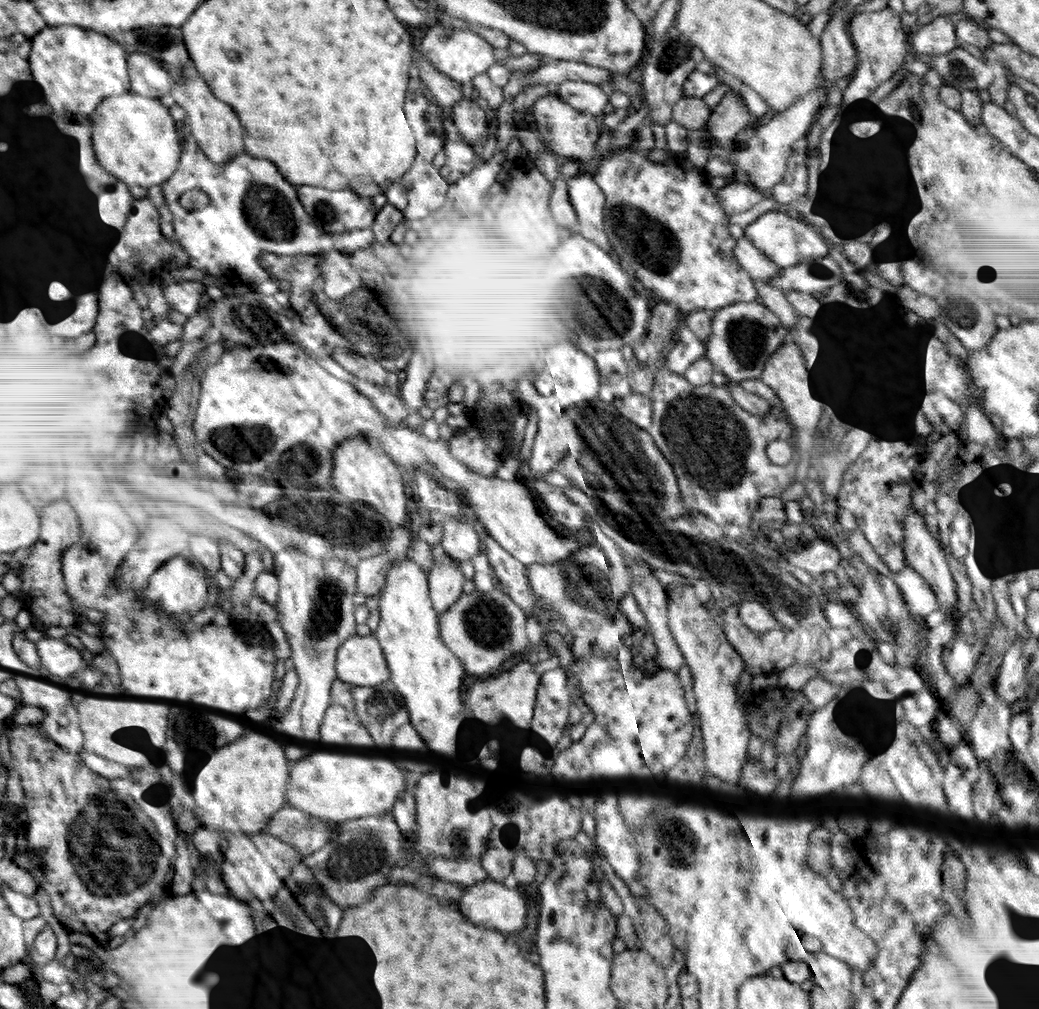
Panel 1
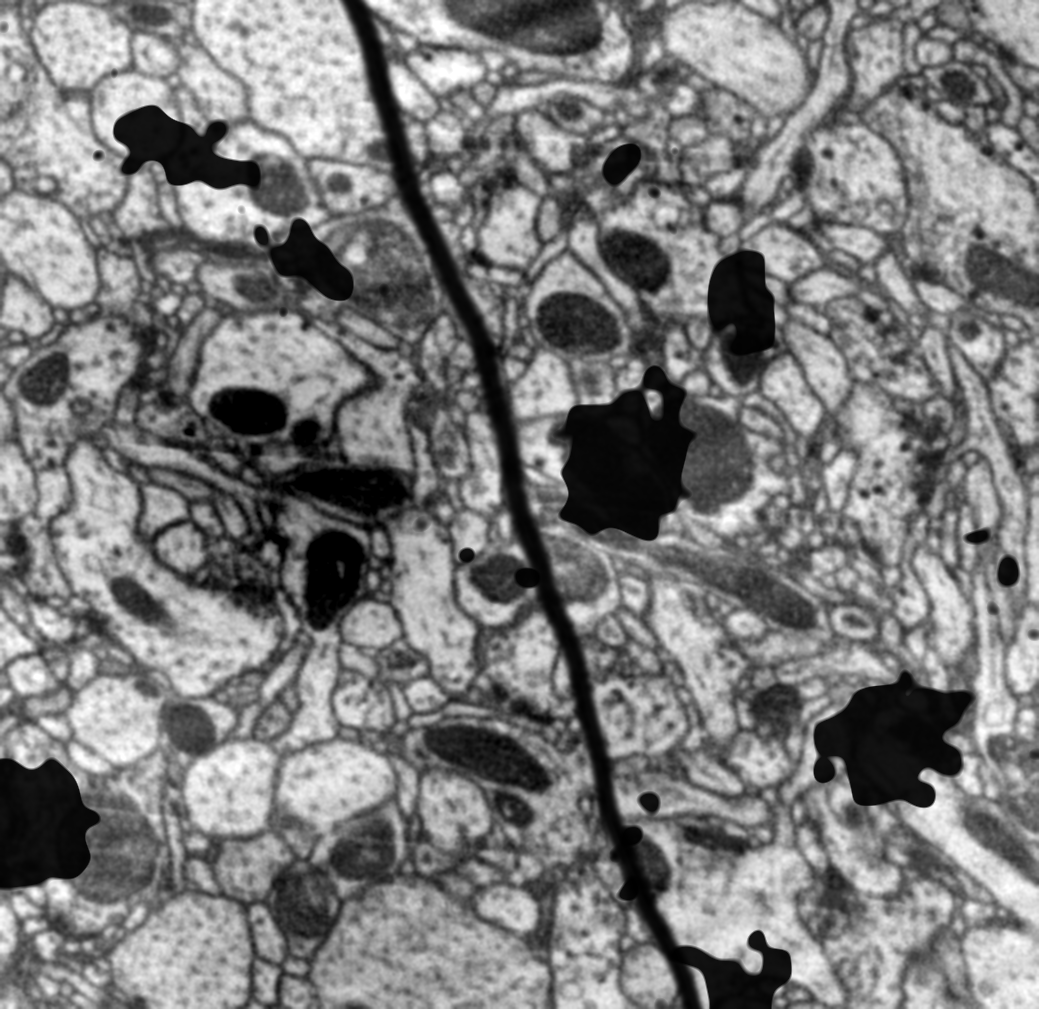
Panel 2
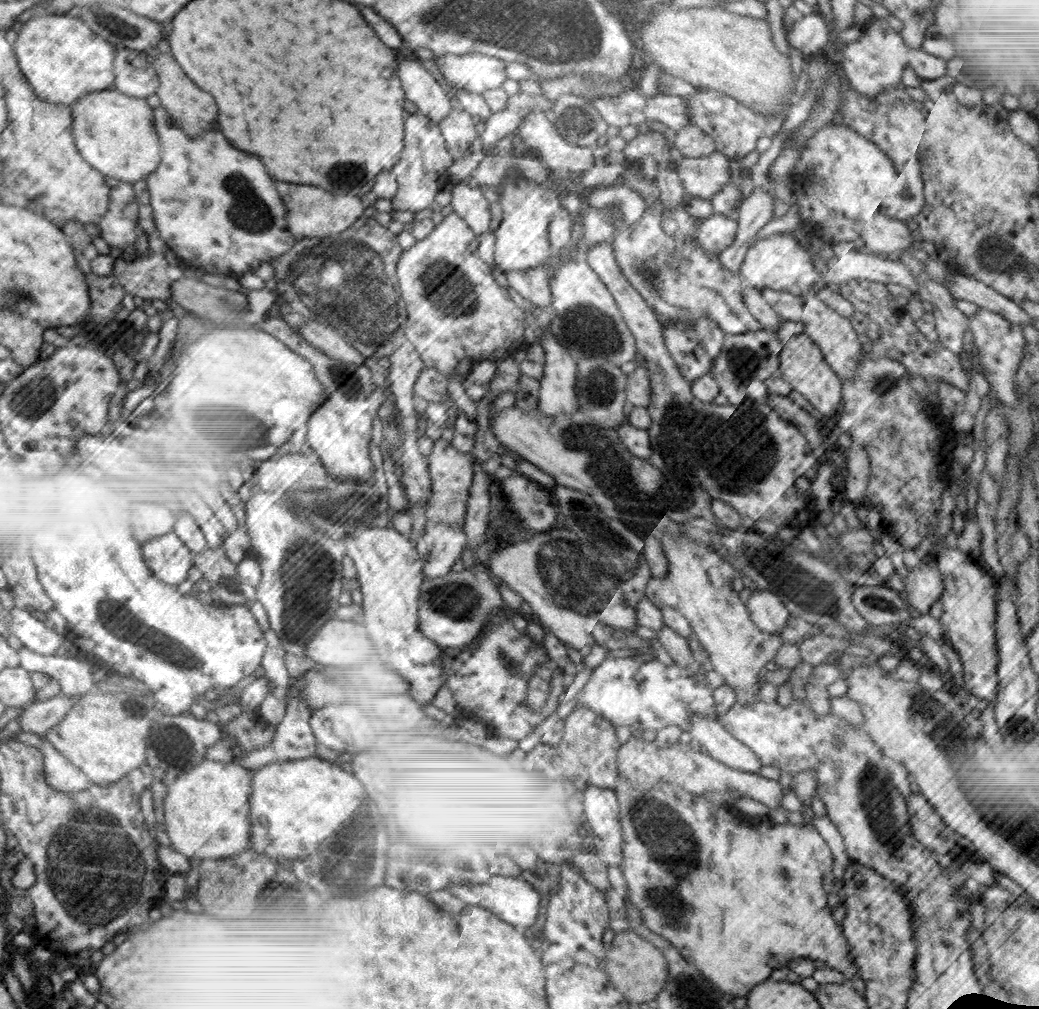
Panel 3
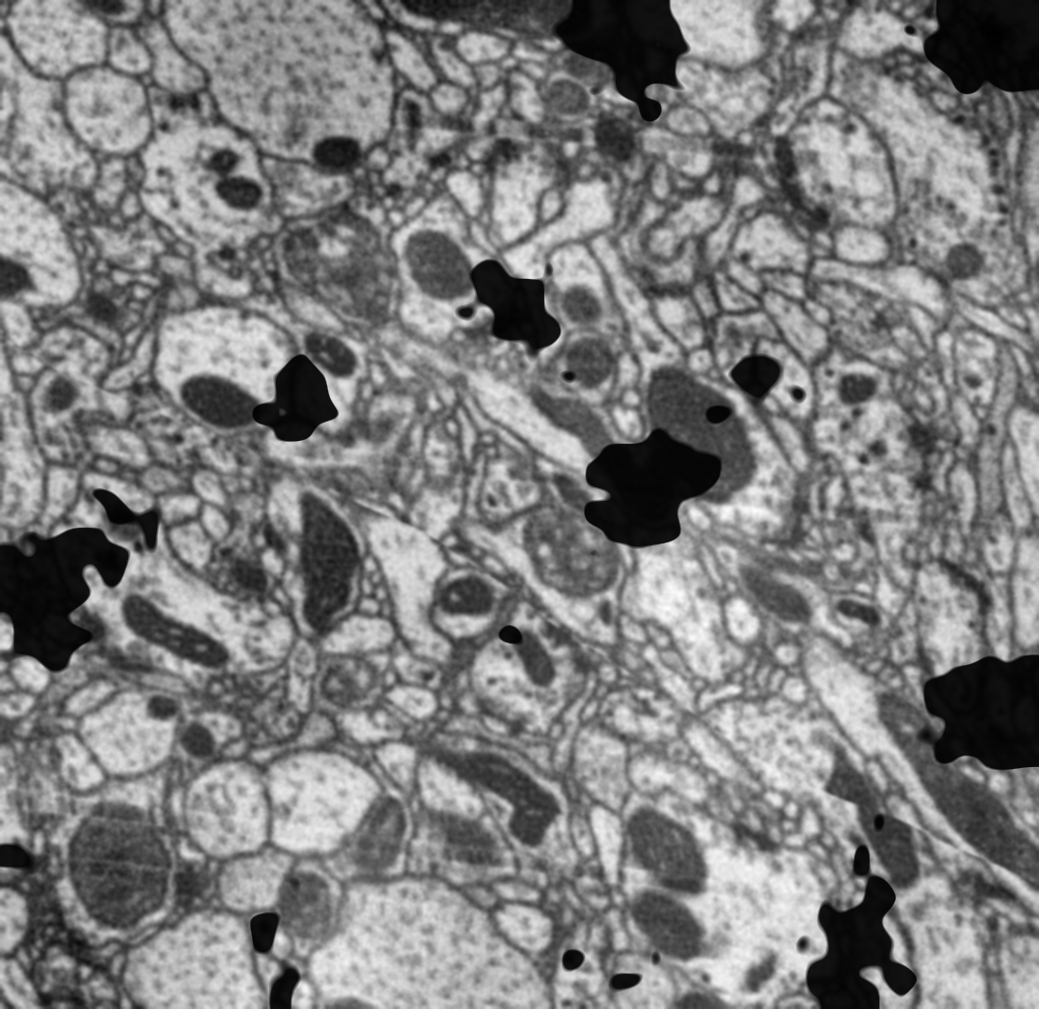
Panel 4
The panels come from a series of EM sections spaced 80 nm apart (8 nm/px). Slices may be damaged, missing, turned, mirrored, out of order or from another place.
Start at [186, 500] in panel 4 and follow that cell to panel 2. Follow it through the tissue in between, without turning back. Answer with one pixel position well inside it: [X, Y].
[163, 507]

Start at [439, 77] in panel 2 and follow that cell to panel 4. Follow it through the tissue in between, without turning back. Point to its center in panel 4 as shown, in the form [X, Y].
[477, 47]

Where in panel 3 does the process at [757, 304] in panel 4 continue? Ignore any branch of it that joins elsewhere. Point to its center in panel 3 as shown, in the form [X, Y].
[664, 264]

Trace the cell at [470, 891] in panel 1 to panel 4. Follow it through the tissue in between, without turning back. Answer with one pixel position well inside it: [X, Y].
[530, 928]

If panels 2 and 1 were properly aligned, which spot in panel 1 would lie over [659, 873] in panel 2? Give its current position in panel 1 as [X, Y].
[694, 851]

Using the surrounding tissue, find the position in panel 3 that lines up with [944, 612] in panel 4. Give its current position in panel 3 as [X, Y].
[968, 606]

